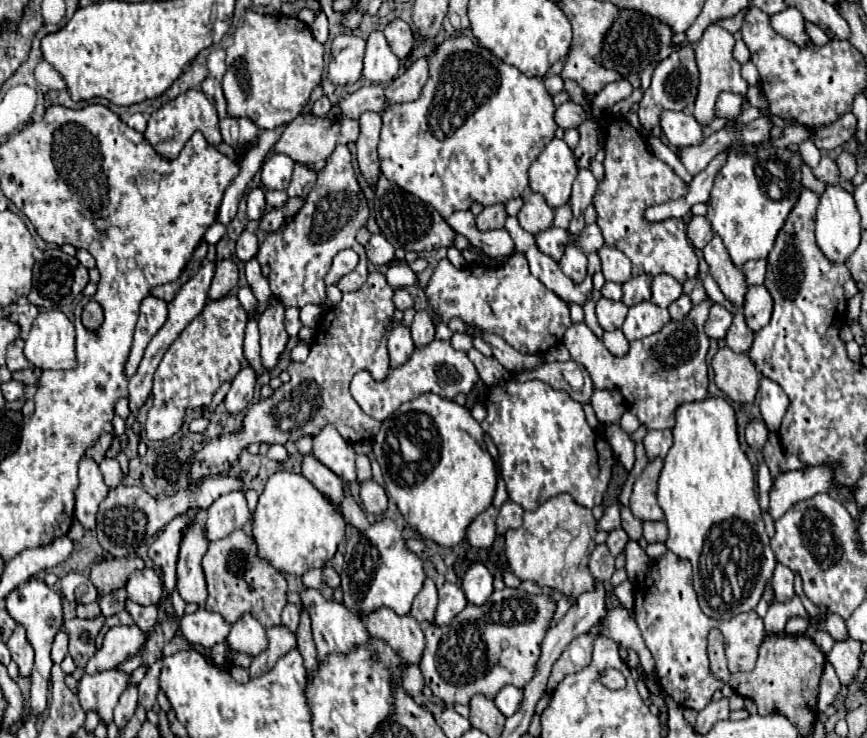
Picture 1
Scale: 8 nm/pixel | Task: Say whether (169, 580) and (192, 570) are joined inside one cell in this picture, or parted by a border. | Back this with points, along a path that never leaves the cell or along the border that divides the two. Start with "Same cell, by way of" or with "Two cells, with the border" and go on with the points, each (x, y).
Two cells, with the border (175, 589), (177, 583), (177, 556), (181, 536), (188, 523), (193, 521), (193, 518), (198, 517)

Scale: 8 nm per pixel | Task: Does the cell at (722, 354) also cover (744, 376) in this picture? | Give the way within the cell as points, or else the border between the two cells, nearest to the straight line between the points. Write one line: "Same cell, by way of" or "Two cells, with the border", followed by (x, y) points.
Same cell, by way of (733, 363)

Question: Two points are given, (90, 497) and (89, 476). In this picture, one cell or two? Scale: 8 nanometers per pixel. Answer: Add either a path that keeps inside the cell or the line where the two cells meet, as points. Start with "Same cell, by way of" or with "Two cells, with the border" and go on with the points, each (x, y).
Same cell, by way of (89, 497)

